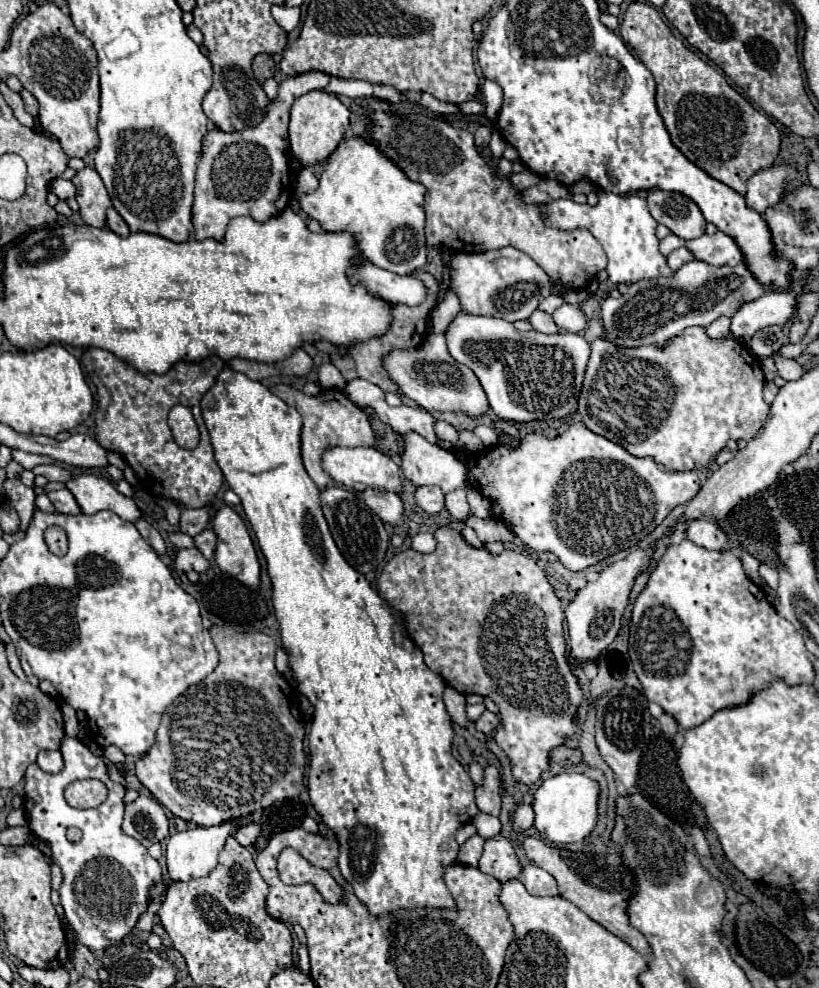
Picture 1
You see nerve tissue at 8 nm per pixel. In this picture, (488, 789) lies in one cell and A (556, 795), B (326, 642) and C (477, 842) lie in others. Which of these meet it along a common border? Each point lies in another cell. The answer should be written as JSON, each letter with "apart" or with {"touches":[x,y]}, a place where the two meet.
{"A":"apart","B":{"touches":[474,798]},"C":"apart"}

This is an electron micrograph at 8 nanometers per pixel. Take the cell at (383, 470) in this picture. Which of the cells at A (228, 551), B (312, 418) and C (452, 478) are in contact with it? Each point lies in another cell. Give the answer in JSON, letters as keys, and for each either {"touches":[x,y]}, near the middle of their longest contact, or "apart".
{"A":"apart","B":{"touches":[337,445]},"C":{"touches":[399,470]}}

